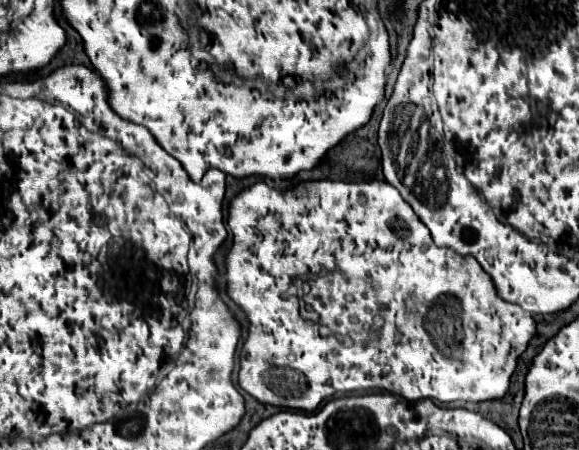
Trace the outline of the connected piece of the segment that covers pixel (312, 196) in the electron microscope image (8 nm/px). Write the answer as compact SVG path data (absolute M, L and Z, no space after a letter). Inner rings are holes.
M309 180L297 182L301 188L289 188L279 192L269 188L265 182L255 182L253 186L241 190L229 202L227 226L233 232L233 246L225 256L225 290L227 296L245 312L247 316L247 340L243 342L243 358L239 360L239 386L257 398L261 404L271 404L289 410L305 410L315 412L321 400L337 394L337 392L359 392L359 390L383 390L389 394L403 396L405 400L421 400L431 398L435 402L447 404L455 400L463 402L485 402L485 400L501 400L511 384L511 376L515 372L517 358L527 350L529 342L535 338L537 324L529 312L525 312L519 304L511 304L497 294L497 288L489 274L481 268L481 264L473 256L461 256L449 248L439 248L429 238L427 226L419 220L413 208L401 198L397 188L389 186L389 182L373 180L373 182L335 182L335 180ZM303 284L311 284L311 292L305 294ZM383 310L383 328L379 330L379 338L369 338L365 332L365 324L373 324L373 316ZM439 348L449 350L449 356Z

